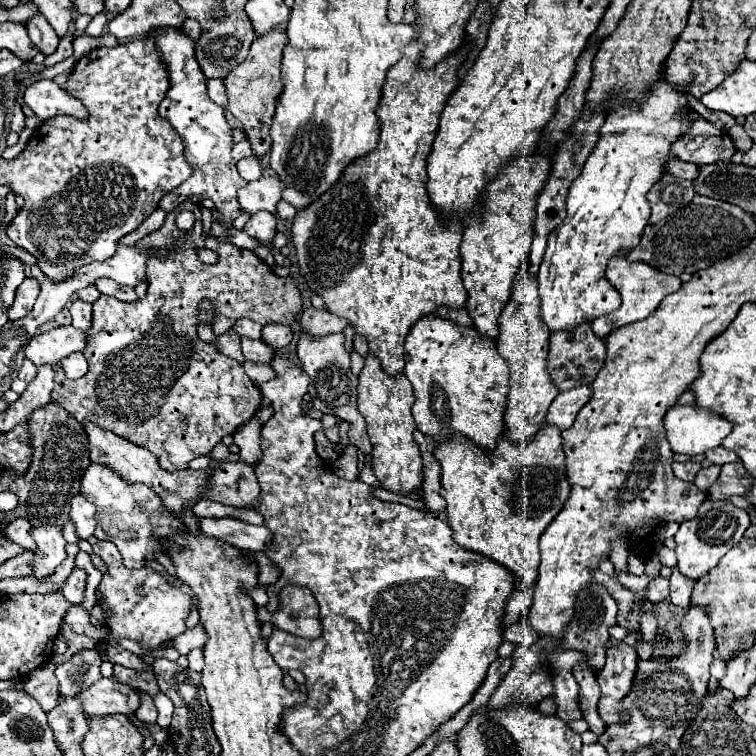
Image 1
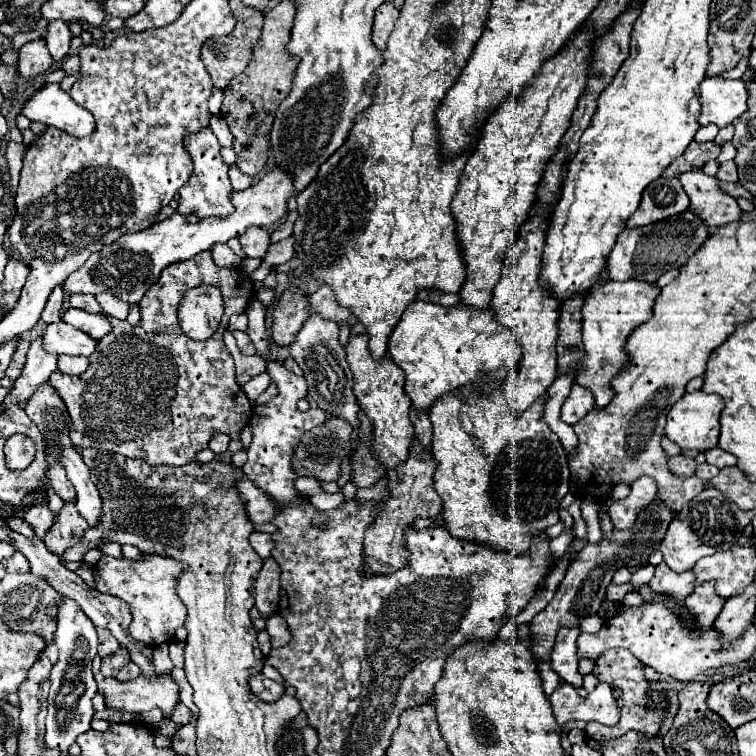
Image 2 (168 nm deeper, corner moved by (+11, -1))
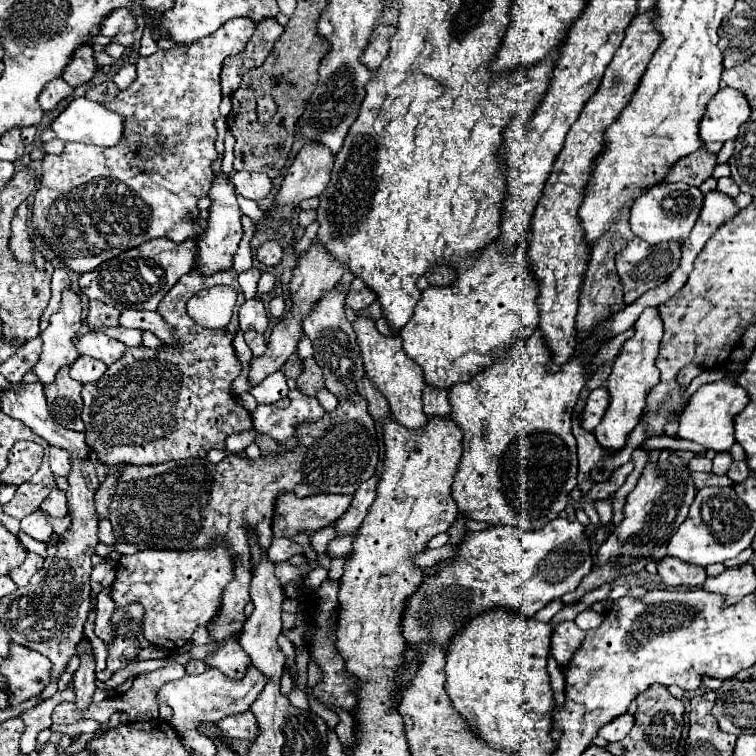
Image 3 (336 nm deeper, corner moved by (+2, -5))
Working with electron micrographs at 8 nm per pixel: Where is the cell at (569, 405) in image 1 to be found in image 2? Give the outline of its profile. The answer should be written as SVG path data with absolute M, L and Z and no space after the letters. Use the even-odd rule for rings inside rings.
M574 383L574 385L572 385L572 391L570 391L570 395L568 395L568 399L566 399L564 405L562 405L560 419L562 419L564 423L568 423L568 425L574 425L574 423L578 423L578 419L582 419L582 417L584 417L588 411L592 411L594 407L596 407L594 395L592 395L588 389L584 389L582 385Z

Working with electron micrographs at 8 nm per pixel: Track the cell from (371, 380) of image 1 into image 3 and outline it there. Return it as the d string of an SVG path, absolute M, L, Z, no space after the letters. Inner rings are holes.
M357 315L357 319L353 321L353 329L357 333L357 343L361 347L365 373L375 383L375 387L387 397L391 413L397 419L397 423L405 427L423 427L427 423L427 415L423 413L423 401L421 401L425 377L421 367L413 359L409 359L407 353L403 351L401 337L381 335L375 327L375 321L367 315Z

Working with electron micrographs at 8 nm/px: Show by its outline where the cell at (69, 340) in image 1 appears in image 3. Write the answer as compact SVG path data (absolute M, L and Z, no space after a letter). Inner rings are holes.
M91 331L83 337L79 337L75 341L75 345L77 345L81 355L89 355L93 359L99 359L99 361L107 363L107 365L121 359L121 355L125 355L125 349L127 349L125 343L121 343L113 337L107 337L99 331Z

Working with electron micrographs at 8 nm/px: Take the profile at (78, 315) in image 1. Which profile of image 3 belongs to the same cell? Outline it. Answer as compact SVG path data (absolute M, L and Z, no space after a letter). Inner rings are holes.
M105 327L105 329L99 329L101 333L105 333L105 335L109 335L109 337L113 337L113 339L119 339L119 341L123 341L127 347L141 347L143 345L143 341L141 341L141 329L127 329L127 327L117 327L117 329L113 329L113 327Z

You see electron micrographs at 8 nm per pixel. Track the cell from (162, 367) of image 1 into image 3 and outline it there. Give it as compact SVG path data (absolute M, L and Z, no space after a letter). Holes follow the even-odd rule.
M191 271L165 295L157 307L161 317L169 321L177 335L177 347L161 349L127 349L97 383L83 385L83 423L89 447L103 463L157 465L189 457L205 457L209 449L225 449L225 439L233 433L249 431L253 419L249 411L239 407L229 393L233 379L241 373L233 349L233 337L239 331L237 311L245 303L245 295L237 283L237 271L221 271L215 275L199 275ZM229 285L239 291L233 319L227 327L209 331L187 315L187 301L205 287Z

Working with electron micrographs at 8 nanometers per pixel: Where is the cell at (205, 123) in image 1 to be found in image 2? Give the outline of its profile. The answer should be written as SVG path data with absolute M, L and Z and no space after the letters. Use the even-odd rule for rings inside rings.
M204 127L196 133L188 133L184 135L184 145L186 151L190 153L192 161L194 161L194 173L190 177L188 183L184 183L184 187L180 189L180 205L178 211L182 215L190 215L194 213L198 219L210 217L210 215L228 215L234 211L228 195L232 193L232 185L228 179L228 165L224 163L222 155L220 155L220 143L216 139L216 135L212 133L210 127Z

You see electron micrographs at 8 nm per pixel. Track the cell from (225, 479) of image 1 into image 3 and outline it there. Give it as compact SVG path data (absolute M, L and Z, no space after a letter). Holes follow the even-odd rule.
M283 493L275 505L273 533L275 537L295 537L299 533L315 533L337 521L349 507L353 495L313 495L299 499Z

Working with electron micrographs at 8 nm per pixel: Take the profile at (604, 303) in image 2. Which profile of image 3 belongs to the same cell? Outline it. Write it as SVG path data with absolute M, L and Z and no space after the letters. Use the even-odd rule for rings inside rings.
M647 307L641 313L641 317L635 321L635 335L627 343L623 343L613 363L611 375L605 381L605 387L609 389L609 395L611 395L611 403L603 421L593 431L595 439L605 451L617 453L627 445L627 437L631 435L631 431L635 429L635 425L639 423L645 411L645 397L659 383L659 369L655 367L655 357L659 351L661 335L663 335L663 325L661 325L659 311L655 307Z

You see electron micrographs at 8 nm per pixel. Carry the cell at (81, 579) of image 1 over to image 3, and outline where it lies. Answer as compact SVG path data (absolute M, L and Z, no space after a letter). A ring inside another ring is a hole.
M81 657L81 667L73 675L73 689L77 695L75 705L79 709L87 709L91 705L91 695L95 693L95 659L93 657Z

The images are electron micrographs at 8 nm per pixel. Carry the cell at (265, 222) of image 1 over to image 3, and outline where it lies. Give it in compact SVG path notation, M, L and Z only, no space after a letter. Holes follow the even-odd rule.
M267 241L261 247L257 247L257 259L269 267L279 265L281 257L283 257L283 249L277 241Z

